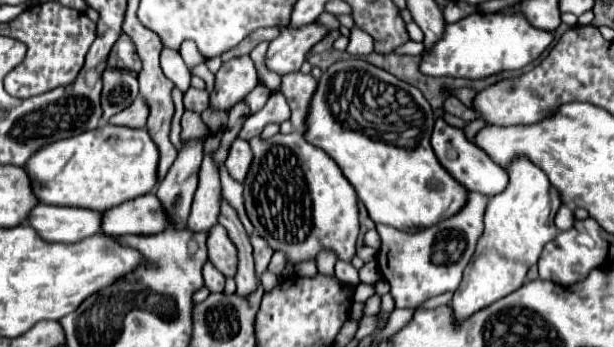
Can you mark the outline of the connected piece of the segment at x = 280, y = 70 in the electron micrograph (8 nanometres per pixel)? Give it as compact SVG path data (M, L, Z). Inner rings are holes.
M312 21L298 29L282 29L280 35L270 41L266 53L266 65L278 75L300 71L300 65L306 59L306 53L328 35L328 27L318 21Z

